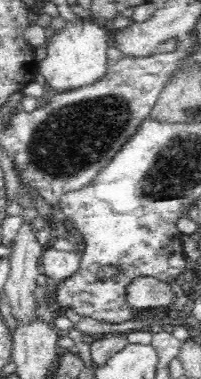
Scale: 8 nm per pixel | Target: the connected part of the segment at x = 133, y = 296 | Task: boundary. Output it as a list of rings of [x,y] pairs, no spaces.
[[[133,276],[124,287],[126,303],[134,310],[172,306],[173,292],[168,284],[153,276]]]

